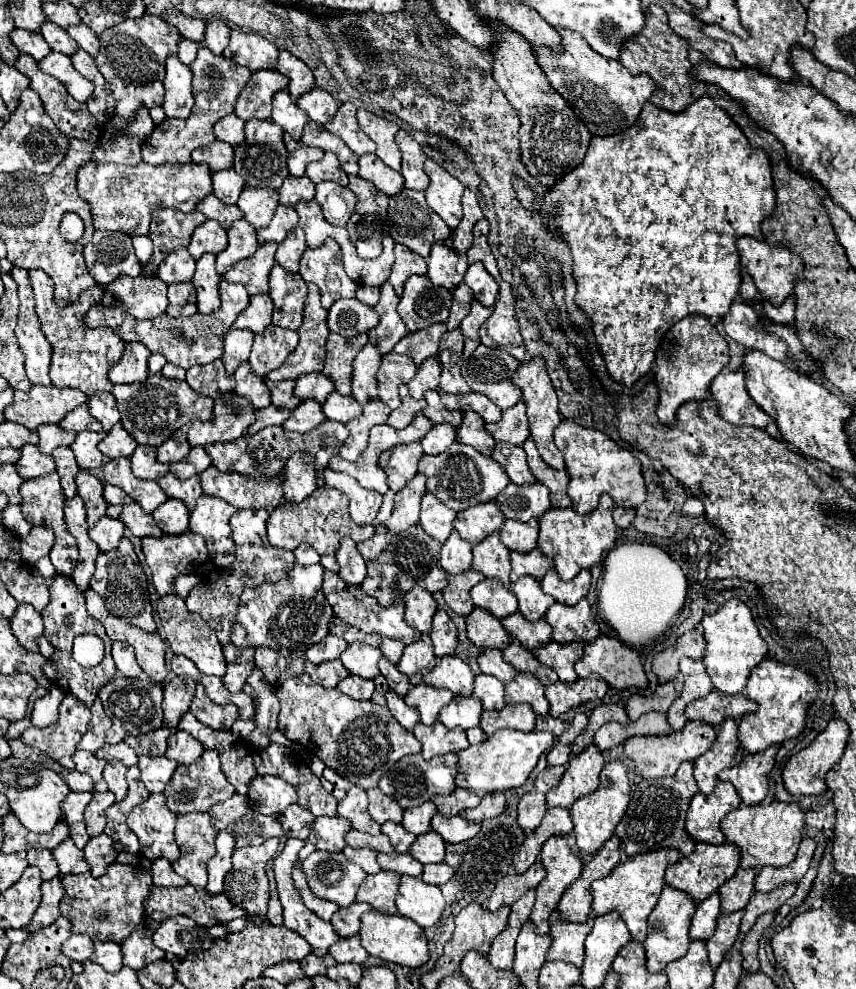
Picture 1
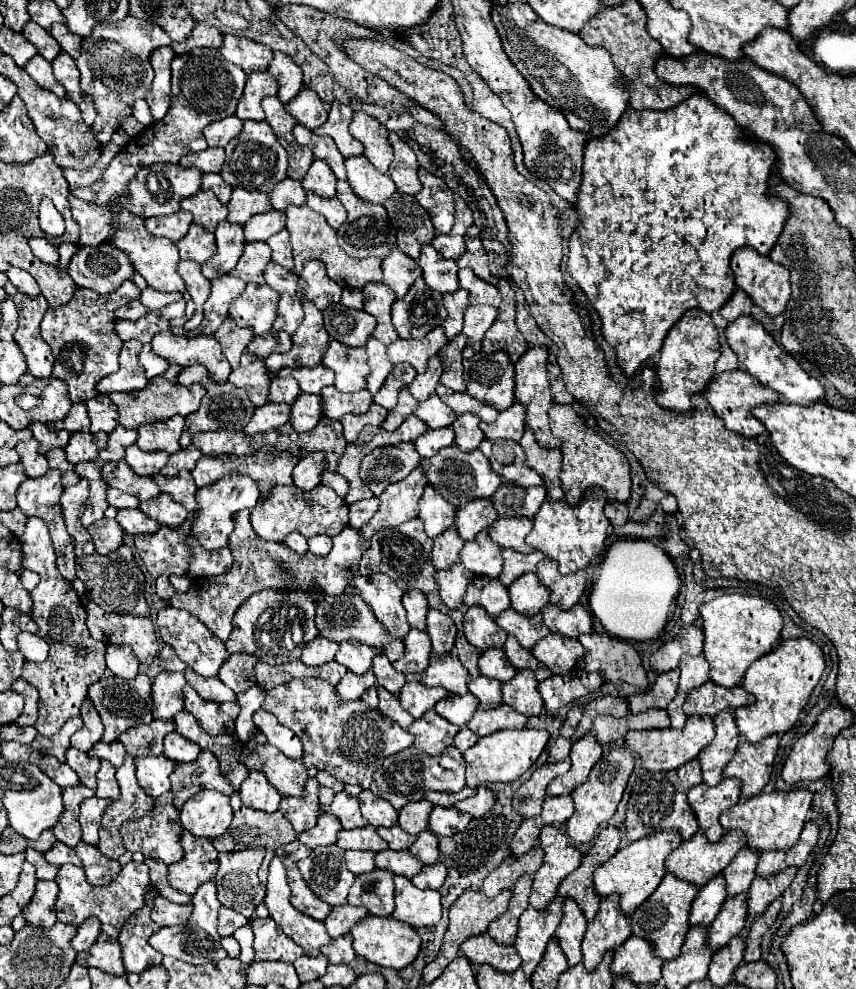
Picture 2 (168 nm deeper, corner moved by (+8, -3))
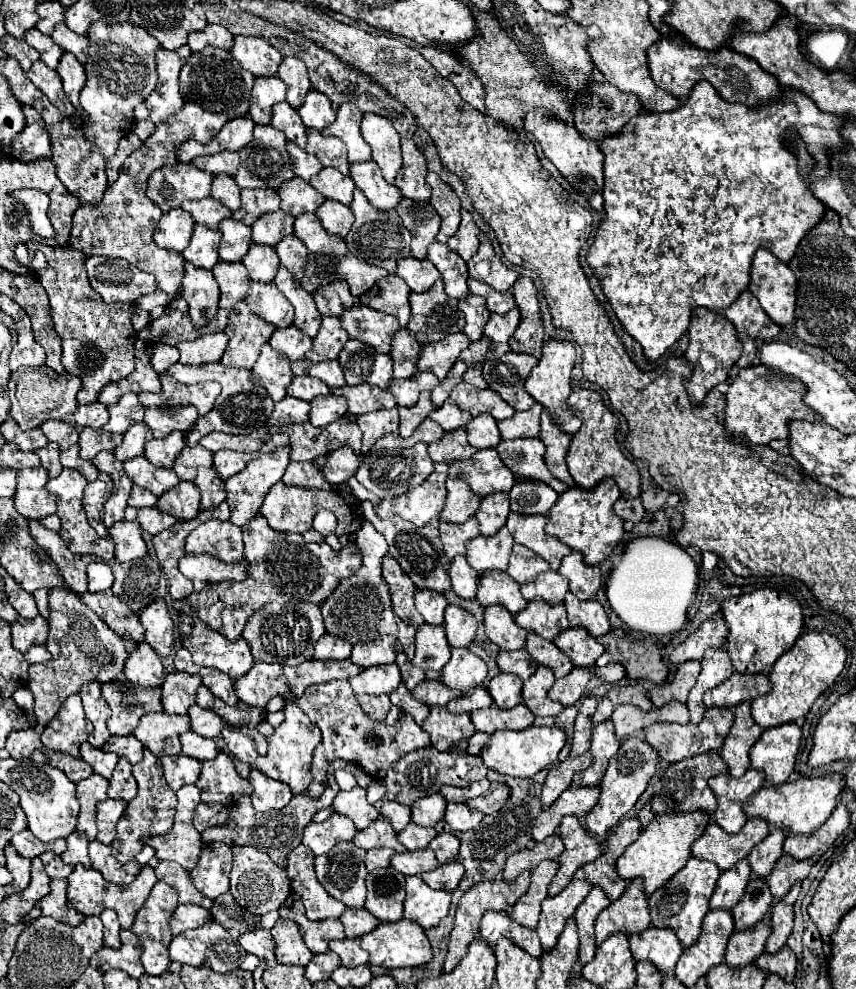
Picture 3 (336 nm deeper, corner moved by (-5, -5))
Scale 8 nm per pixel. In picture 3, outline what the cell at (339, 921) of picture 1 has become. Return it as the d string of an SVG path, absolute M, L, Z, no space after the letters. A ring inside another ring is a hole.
M346 909L340 921L344 925L346 937L360 937L364 933L374 931L380 925L380 921L366 909Z

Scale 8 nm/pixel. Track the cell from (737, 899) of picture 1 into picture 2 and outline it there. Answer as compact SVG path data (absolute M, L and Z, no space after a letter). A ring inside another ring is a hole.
M747 847L747 849L741 849L741 853L725 867L725 871L721 875L727 881L727 897L747 893L751 881L755 879L757 859L759 859L759 855Z

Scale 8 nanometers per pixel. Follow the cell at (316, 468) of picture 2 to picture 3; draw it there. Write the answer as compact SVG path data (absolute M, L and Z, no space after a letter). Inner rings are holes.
M346 445L328 455L328 461L322 473L330 485L338 485L338 483L344 483L348 477L352 477L358 471L358 467L360 467L360 459L354 455L354 449Z

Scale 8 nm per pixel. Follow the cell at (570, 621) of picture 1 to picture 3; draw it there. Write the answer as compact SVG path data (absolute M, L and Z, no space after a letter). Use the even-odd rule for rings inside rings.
M568 593L564 599L564 607L568 611L568 621L572 627L586 627L592 637L610 631L610 619L600 601L582 601L574 593Z

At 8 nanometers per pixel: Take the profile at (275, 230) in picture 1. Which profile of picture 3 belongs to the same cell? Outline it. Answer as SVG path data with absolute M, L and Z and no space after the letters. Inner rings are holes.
M276 211L276 213L264 213L252 223L252 241L258 245L270 245L274 247L282 237L290 235L294 217Z

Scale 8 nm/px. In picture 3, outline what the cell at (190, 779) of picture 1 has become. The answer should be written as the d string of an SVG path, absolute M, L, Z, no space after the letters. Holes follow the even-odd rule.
M226 753L202 763L196 787L202 789L204 803L222 803L224 807L232 807L242 795L250 795L250 783L236 773L232 757Z

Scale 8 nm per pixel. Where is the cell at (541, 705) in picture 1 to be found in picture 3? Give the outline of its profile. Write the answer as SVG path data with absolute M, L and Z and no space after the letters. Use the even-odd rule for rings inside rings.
M540 665L528 681L524 681L522 703L534 715L540 715L540 717L558 715L564 709L562 703L556 703L548 697L548 689L552 687L552 683L554 683L554 675L552 675L550 667L544 667L544 665Z

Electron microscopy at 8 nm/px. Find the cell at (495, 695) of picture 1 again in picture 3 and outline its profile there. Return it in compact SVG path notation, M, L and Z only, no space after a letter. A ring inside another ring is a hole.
M500 673L488 683L488 691L498 707L512 709L522 701L522 679L516 675Z

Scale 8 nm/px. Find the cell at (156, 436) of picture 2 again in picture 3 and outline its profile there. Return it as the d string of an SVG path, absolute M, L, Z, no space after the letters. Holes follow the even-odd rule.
M192 405L178 407L148 407L144 413L144 423L152 429L156 439L164 439L172 431L190 431L198 411Z

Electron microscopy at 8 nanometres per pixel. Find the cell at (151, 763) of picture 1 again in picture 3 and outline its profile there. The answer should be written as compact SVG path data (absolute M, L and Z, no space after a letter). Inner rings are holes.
M186 755L162 757L162 765L164 765L164 777L174 791L178 791L186 783L196 783L202 769L200 761L190 759Z

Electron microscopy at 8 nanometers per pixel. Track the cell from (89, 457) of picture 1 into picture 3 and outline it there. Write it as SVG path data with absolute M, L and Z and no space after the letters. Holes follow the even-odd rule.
M84 427L84 431L80 433L80 457L82 459L94 459L96 453L100 451L114 451L114 447L118 447L118 443L122 443L122 435L118 433L108 433L104 429L92 429L92 427Z

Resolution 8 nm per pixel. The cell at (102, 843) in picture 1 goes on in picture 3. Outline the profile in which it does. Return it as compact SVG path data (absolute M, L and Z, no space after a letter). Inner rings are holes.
M90 841L88 857L92 861L92 867L98 869L104 875L106 881L116 883L116 885L128 885L128 883L132 883L138 877L140 869L142 869L138 861L120 863L112 855L112 847L110 845L102 845L98 841Z

